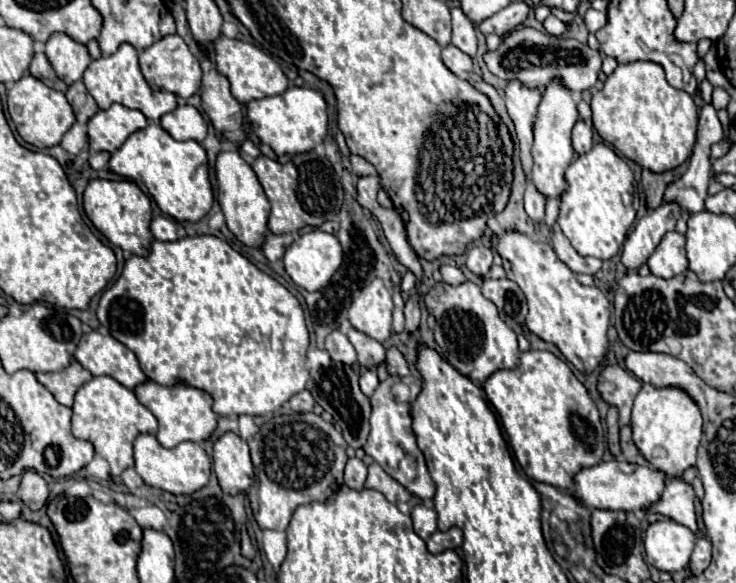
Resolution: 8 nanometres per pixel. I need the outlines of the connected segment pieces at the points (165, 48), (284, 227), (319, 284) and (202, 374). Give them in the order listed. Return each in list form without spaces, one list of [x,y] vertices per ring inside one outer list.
[[[178,34],[166,36],[160,42],[152,44],[150,48],[142,50],[140,52],[140,68],[142,68],[146,82],[156,90],[166,90],[180,98],[190,98],[192,94],[196,94],[200,90],[200,80],[202,80],[200,62]]]
[[[308,152],[298,156],[298,162],[278,164],[276,160],[260,156],[254,160],[252,168],[272,206],[268,218],[268,230],[272,234],[298,232],[304,226],[320,226],[338,216],[338,174],[328,158]]]
[[[314,230],[314,232],[298,236],[284,254],[284,266],[288,276],[294,280],[296,286],[304,288],[306,292],[316,292],[324,288],[330,282],[332,274],[340,268],[340,262],[342,262],[342,246],[338,238],[322,230]]]
[[[186,236],[174,242],[152,240],[150,254],[146,258],[130,256],[120,278],[102,292],[96,316],[116,340],[138,356],[148,378],[162,386],[184,382],[202,388],[212,396],[212,410],[220,416],[270,414],[302,392],[310,378],[306,370],[310,336],[298,300],[218,236]]]

